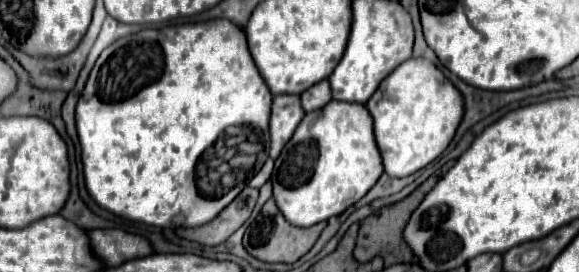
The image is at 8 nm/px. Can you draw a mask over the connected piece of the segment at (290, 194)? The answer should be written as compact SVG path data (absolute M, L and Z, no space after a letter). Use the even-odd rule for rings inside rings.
M332 99L326 107L306 113L276 159L270 181L274 185L274 199L284 217L296 227L312 227L340 215L362 199L374 187L382 171L382 157L374 143L372 117L366 107ZM310 143L314 145L312 151Z

